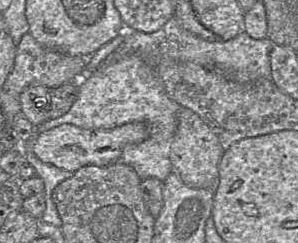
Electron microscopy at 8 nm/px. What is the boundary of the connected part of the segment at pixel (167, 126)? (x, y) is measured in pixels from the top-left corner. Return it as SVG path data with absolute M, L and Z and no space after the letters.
M174 16L156 32L143 33L125 27L121 34L124 37L122 45L97 70L88 74L71 109L59 118L36 125L32 136L21 146L26 161L35 168L36 176L44 181L46 207L40 220L54 226L61 227L62 220L53 201L53 191L74 173L44 163L35 155L33 145L39 133L62 124L73 124L83 129L113 129L127 123L145 122L149 126L148 138L125 146L118 162L132 167L142 180L157 178L163 182L173 172L170 147L177 129L177 112L182 106L168 97L155 71L157 64L165 60L192 62L240 84L271 79L269 55L275 44L267 37L253 39L244 31L227 41L210 42L185 30Z

